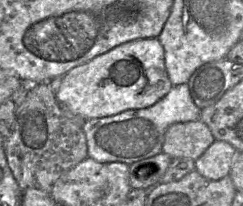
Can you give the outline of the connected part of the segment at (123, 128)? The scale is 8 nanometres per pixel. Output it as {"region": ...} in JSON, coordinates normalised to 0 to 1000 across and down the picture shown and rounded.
{"region":[[[770,408],[708,417],[634,510],[588,529],[531,529],[477,558],[383,573],[337,631],[354,665],[358,752],[416,791],[498,786],[535,801],[667,738],[675,650],[720,597],[811,587],[823,529],[798,505]]]}

